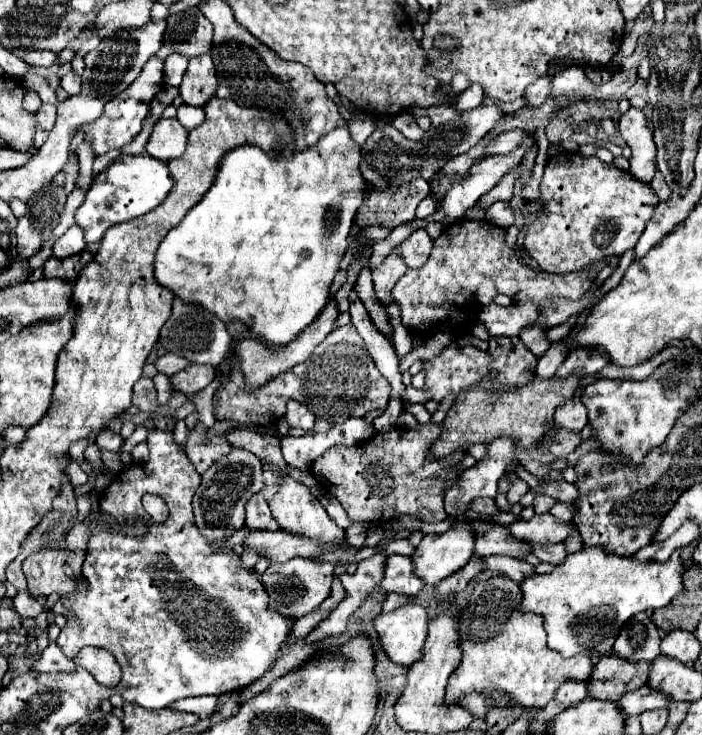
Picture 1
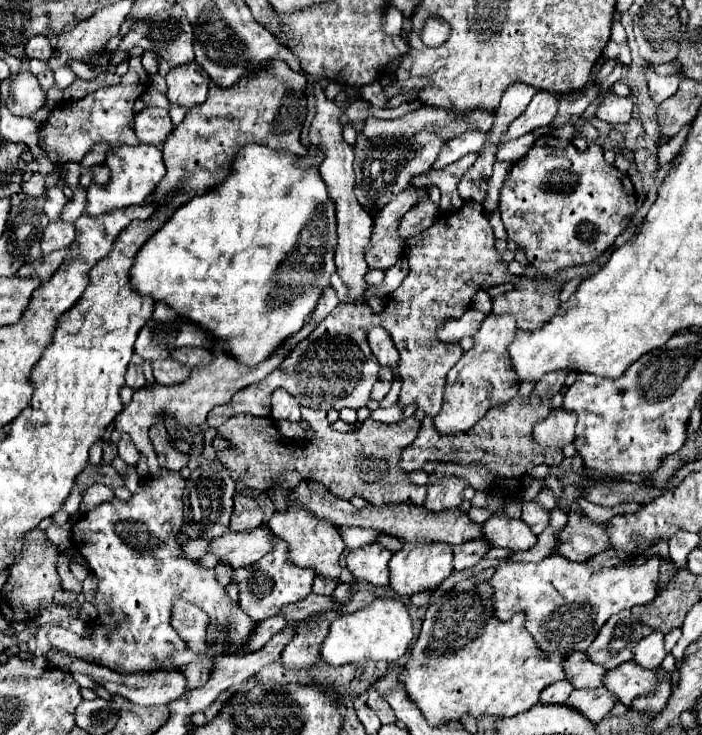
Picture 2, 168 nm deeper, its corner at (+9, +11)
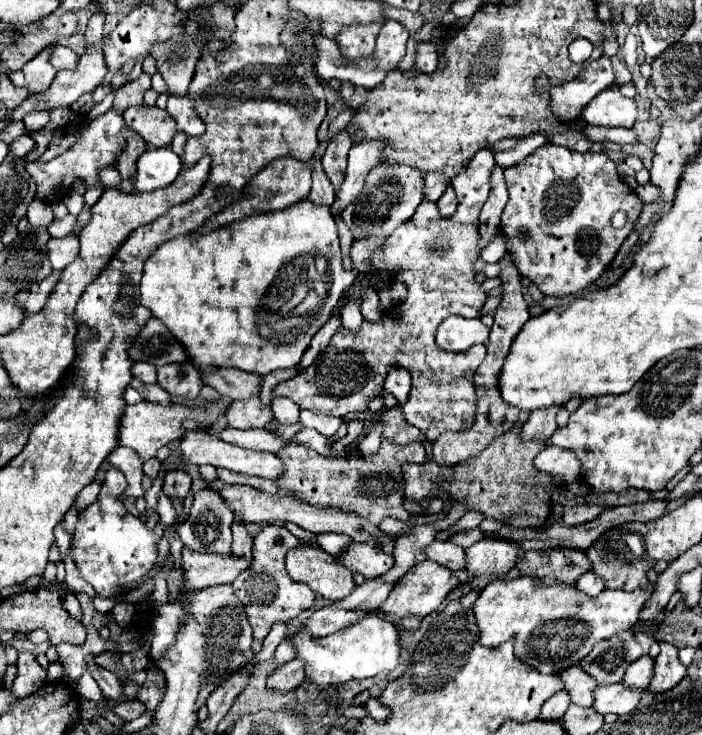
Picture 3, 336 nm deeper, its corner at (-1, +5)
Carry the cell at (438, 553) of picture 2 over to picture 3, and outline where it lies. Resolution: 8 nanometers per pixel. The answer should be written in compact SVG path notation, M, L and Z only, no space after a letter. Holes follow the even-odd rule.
M424 560L424 562L420 562L420 566L414 566L412 570L408 570L408 574L404 578L400 578L400 582L396 582L396 586L392 588L388 600L378 610L382 614L386 614L384 618L394 622L394 624L404 616L424 618L424 616L432 614L434 610L438 610L438 606L442 604L446 594L450 590L454 590L456 586L458 586L458 580L452 576L452 570L440 566L432 560Z

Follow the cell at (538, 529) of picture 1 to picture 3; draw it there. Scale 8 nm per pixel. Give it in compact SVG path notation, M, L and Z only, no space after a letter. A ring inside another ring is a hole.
M484 538L476 542L474 546L466 548L466 566L464 570L468 572L468 580L460 584L470 584L474 578L480 576L506 576L510 568L516 566L516 558L520 556L520 548L512 542L506 540L492 540Z

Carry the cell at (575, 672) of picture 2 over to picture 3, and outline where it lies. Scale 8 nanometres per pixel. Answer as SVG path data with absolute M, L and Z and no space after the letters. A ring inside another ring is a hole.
M570 666L560 674L560 678L564 682L564 690L570 694L570 700L574 704L584 708L592 706L592 694L596 690L596 682L592 682L592 678L588 678L588 674L580 670L580 666Z

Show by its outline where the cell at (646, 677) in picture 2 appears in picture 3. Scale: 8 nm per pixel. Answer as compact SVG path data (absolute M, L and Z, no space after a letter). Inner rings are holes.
M620 682L616 686L602 686L594 690L594 710L598 714L630 714L636 708L636 702L640 700L642 692L636 694L636 690L626 690L626 686Z

